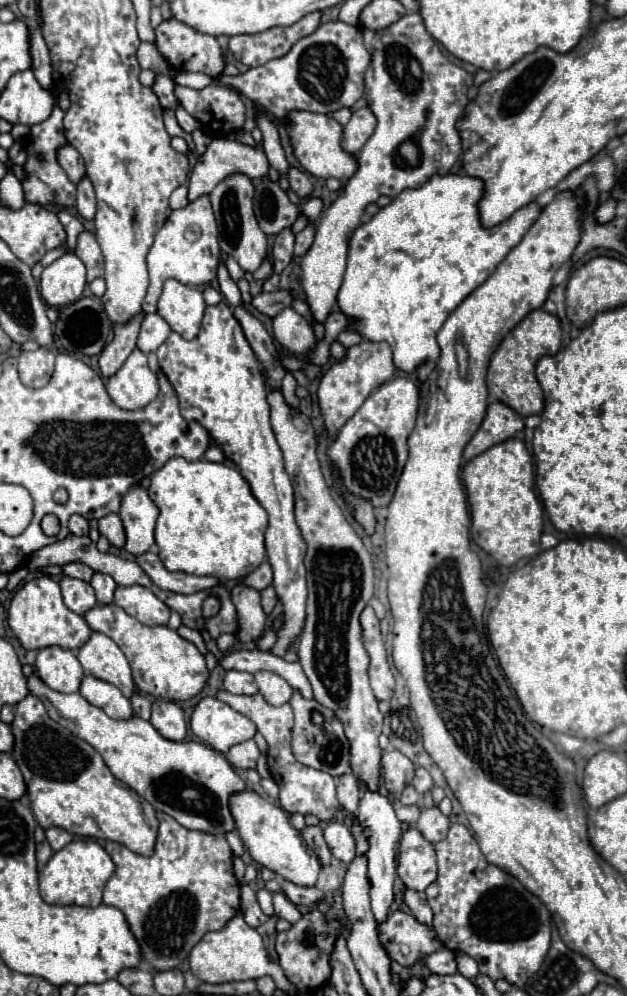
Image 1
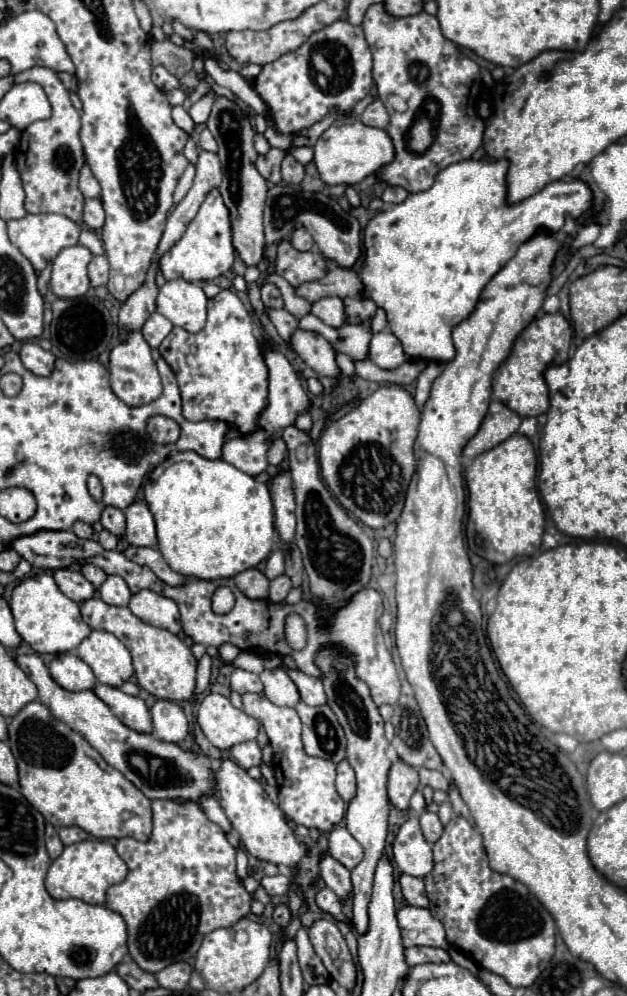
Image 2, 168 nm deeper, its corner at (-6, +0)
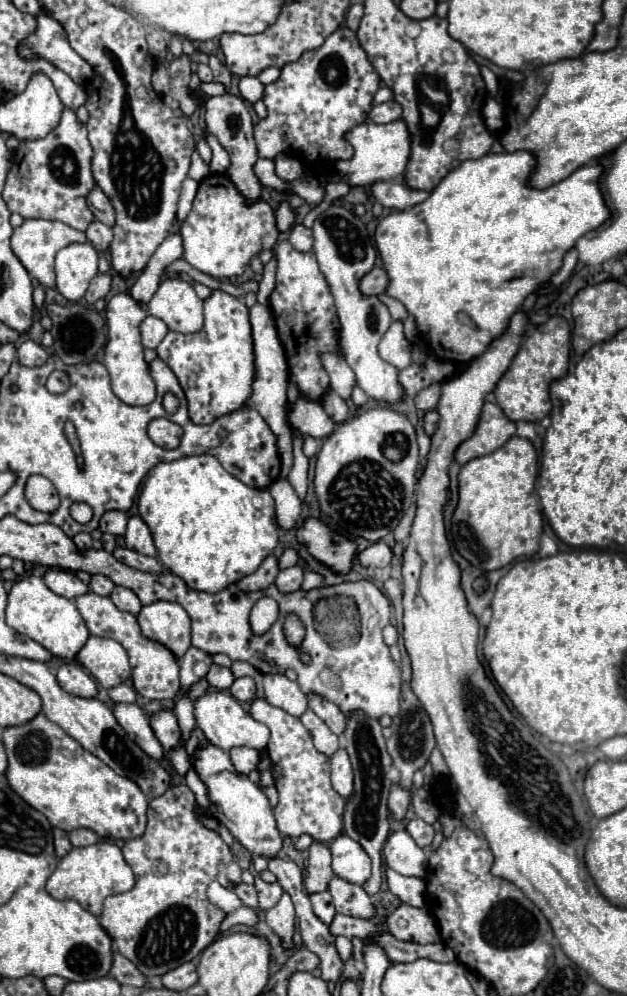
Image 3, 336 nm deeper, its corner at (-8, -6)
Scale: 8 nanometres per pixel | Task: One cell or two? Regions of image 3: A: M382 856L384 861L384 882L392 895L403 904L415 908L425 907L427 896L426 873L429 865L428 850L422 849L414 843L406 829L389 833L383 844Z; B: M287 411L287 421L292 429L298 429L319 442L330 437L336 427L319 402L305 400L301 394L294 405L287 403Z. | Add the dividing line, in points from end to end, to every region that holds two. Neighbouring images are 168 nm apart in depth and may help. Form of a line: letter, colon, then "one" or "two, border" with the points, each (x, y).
A: two, border (384, 868), (390, 867), (403, 875), (422, 876), (425, 878)
B: one

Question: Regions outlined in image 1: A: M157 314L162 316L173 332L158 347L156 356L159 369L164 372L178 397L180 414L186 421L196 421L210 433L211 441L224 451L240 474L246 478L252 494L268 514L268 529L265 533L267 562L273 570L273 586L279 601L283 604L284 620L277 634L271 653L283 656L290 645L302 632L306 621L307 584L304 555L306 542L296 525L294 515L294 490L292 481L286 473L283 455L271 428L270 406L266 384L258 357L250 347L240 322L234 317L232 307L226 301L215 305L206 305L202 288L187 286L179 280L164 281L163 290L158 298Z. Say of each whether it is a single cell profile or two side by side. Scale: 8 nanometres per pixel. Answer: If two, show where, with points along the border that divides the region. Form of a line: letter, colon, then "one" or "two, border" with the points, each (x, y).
A: two, border (206, 305), (196, 335), (186, 339), (173, 331)

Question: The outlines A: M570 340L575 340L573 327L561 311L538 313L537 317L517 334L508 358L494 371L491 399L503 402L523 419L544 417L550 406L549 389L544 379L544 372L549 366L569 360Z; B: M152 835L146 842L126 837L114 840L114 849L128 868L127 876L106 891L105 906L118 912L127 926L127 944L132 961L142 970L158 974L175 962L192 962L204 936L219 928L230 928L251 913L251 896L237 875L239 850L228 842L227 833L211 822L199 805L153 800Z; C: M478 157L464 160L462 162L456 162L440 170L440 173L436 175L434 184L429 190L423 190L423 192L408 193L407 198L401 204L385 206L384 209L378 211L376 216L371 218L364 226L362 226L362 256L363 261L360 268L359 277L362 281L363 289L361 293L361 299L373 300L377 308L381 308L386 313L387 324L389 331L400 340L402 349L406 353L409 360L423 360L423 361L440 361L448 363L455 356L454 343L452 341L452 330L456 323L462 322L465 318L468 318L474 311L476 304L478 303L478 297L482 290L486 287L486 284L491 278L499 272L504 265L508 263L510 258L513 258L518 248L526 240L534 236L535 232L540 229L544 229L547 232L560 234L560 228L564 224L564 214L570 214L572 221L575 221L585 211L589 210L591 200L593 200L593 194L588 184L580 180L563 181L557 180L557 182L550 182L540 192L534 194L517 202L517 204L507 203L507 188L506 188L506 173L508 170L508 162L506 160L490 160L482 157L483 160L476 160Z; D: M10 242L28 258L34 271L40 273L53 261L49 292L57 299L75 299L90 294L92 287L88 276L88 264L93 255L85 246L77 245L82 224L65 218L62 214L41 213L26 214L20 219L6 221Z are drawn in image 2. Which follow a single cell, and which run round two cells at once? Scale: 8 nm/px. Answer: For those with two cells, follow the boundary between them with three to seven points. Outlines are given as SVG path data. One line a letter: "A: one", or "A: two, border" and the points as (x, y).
A: one
B: one
C: one
D: two, border (76, 245), (65, 247), (53, 261)

